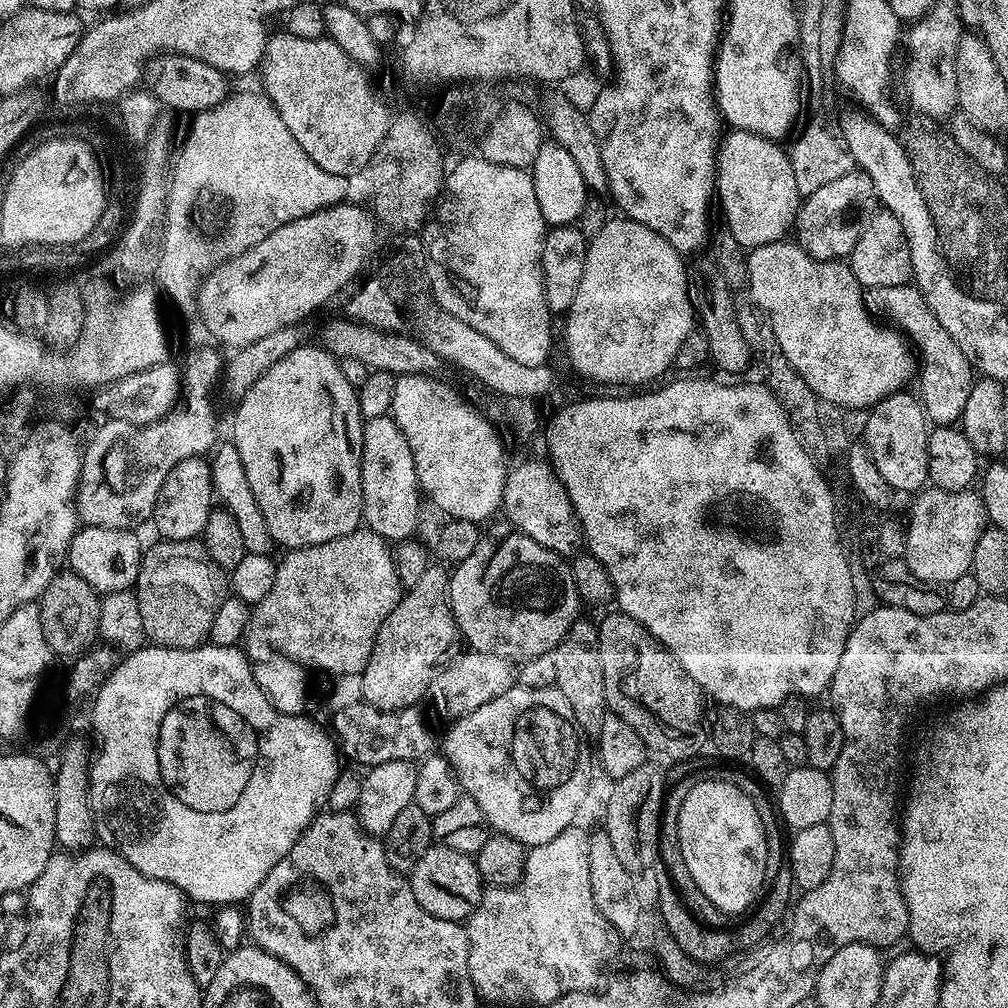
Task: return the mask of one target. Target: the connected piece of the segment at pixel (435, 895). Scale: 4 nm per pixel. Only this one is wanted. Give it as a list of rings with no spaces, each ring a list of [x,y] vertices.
[[[433,846],[418,858],[418,866],[410,874],[410,883],[414,890],[414,898],[418,898],[418,906],[434,918],[443,920],[467,921],[472,911],[482,902],[486,885],[484,879],[478,874],[475,859],[458,850],[450,850]]]

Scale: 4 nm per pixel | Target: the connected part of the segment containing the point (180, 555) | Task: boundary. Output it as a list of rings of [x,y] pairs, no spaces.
[[[157,539],[157,544],[152,544],[143,549],[140,557],[140,569],[138,570],[138,578],[134,585],[134,591],[138,598],[138,610],[142,614],[142,626],[144,627],[144,635],[153,645],[161,648],[199,648],[201,644],[208,640],[210,634],[210,622],[214,622],[214,614],[218,611],[218,606],[222,606],[222,602],[230,595],[230,576],[225,569],[218,566],[218,562],[214,562],[214,558],[210,558],[210,554],[203,546],[199,539],[194,540],[165,540]]]

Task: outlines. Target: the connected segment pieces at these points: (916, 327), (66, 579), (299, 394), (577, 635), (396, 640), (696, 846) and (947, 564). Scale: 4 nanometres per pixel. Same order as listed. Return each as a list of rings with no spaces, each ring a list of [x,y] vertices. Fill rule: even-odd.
[[[909,282],[902,286],[864,288],[864,309],[869,316],[880,322],[884,322],[889,316],[897,324],[895,327],[907,337],[911,347],[918,353],[918,399],[923,404],[924,413],[929,421],[936,426],[955,425],[962,410],[966,410],[966,398],[970,398],[970,390],[974,383],[974,369],[966,354],[958,350],[958,342],[954,342],[954,338],[946,334],[942,322],[934,318],[930,306],[922,298],[915,284]]]
[[[61,570],[46,586],[38,601],[42,614],[42,634],[46,634],[46,646],[50,646],[53,657],[75,658],[97,639],[100,631],[101,593],[95,592],[78,574],[71,570]]]
[[[305,346],[294,350],[290,354],[286,354],[286,358],[282,358],[278,362],[274,362],[274,366],[270,366],[270,370],[266,370],[266,374],[262,374],[262,378],[258,378],[254,382],[254,386],[250,386],[250,390],[246,390],[246,394],[239,397],[238,403],[240,404],[236,408],[236,417],[232,420],[232,436],[230,436],[230,443],[238,450],[238,455],[242,458],[242,466],[246,466],[246,479],[250,482],[250,490],[254,490],[254,502],[258,502],[258,510],[262,510],[262,518],[266,518],[266,527],[270,530],[273,541],[277,545],[280,544],[284,550],[296,549],[302,547],[318,546],[319,543],[329,542],[331,539],[340,538],[342,535],[350,534],[356,528],[361,527],[364,518],[364,503],[362,502],[362,434],[364,433],[364,417],[360,415],[360,407],[358,406],[358,398],[356,393],[358,389],[354,386],[350,386],[350,382],[346,382],[345,376],[342,375],[340,369],[340,360],[333,356],[327,348],[323,346]]]
[[[578,618],[571,624],[565,638],[553,651],[554,663],[556,663],[557,677],[555,687],[566,696],[574,712],[573,723],[589,737],[596,737],[601,732],[602,722],[608,715],[605,702],[605,679],[602,678],[601,651],[598,650],[599,627]]]
[[[436,562],[429,563],[426,574],[422,574],[422,578],[418,578],[418,582],[414,582],[414,586],[401,595],[397,605],[390,614],[386,615],[385,621],[382,622],[381,628],[377,632],[377,637],[374,638],[369,661],[366,662],[358,680],[360,681],[360,692],[364,695],[361,696],[363,703],[374,706],[383,712],[417,707],[421,703],[419,700],[428,696],[428,688],[436,673],[458,655],[462,637],[456,625],[452,607],[448,605],[450,572],[447,567],[444,568],[439,568]]]
[[[697,779],[678,813],[678,842],[682,846],[682,858],[690,870],[690,878],[698,882],[698,890],[702,890],[702,894],[706,894],[706,898],[710,898],[725,917],[732,918],[744,911],[747,913],[765,891],[770,868],[768,872],[768,836],[764,833],[764,820],[755,802],[738,785],[728,780]]]
[[[935,486],[921,491],[913,500],[916,501],[912,504],[912,513],[908,516],[908,524],[906,523],[902,559],[914,574],[914,578],[922,578],[922,582],[933,586],[947,586],[958,578],[969,575],[974,546],[978,546],[978,538],[986,527],[983,500],[972,490],[947,492]]]

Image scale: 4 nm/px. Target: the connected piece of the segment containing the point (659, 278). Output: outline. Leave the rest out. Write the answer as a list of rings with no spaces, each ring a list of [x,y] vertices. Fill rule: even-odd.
[[[627,218],[619,219],[608,219],[606,226],[602,226],[602,234],[589,239],[586,266],[582,270],[582,282],[578,282],[578,294],[574,298],[572,308],[566,313],[565,320],[568,321],[564,324],[564,344],[568,347],[568,356],[578,371],[585,372],[588,376],[597,376],[600,380],[609,380],[612,384],[644,384],[640,386],[648,386],[659,381],[661,379],[659,376],[668,367],[671,369],[675,365],[678,346],[682,346],[682,342],[686,342],[686,338],[692,335],[697,319],[690,302],[688,270],[682,253],[674,246],[670,246],[670,242],[666,242],[666,238],[662,238],[662,234],[654,234],[654,230],[650,230],[650,226],[642,226],[642,222],[634,222]]]

